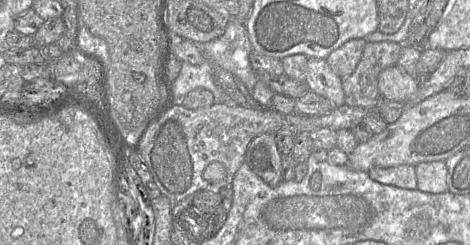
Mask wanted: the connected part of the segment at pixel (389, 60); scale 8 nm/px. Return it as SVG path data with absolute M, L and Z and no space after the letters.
M367 42L354 72L342 78L345 104L376 109L385 100L378 89L378 76L383 69L398 64L402 48L397 42Z

